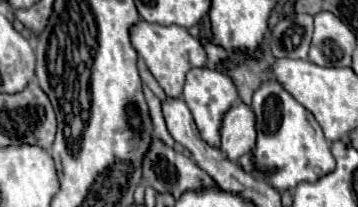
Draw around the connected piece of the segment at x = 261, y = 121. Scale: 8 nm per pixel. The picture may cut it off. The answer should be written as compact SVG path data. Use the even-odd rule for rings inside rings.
M270 79L264 81L254 97L252 97L252 109L256 113L256 131L258 141L254 149L254 161L256 165L276 167L278 171L268 177L272 187L276 189L290 189L296 187L302 181L316 181L328 171L332 171L334 157L330 153L330 141L324 137L318 121L314 115L300 105L282 83Z

